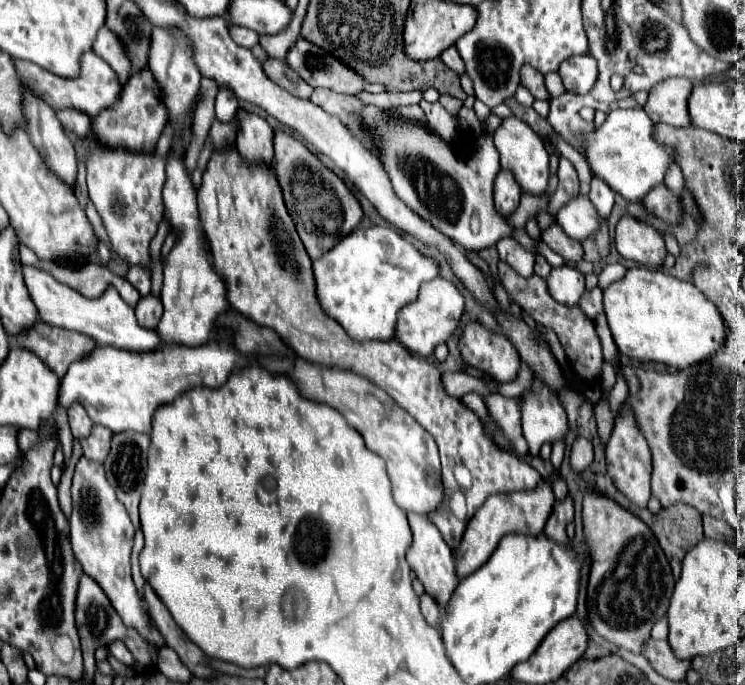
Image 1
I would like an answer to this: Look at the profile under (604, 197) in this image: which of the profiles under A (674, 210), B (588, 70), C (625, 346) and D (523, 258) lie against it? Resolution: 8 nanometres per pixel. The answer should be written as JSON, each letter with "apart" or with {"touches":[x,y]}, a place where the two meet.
{"A":"apart","B":"apart","C":"apart","D":"apart"}

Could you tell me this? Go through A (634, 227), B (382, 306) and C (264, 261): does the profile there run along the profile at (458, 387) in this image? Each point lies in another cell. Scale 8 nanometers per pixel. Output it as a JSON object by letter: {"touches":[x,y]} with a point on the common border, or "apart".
{"A":"apart","B":"apart","C":{"touches":[445,389]}}

